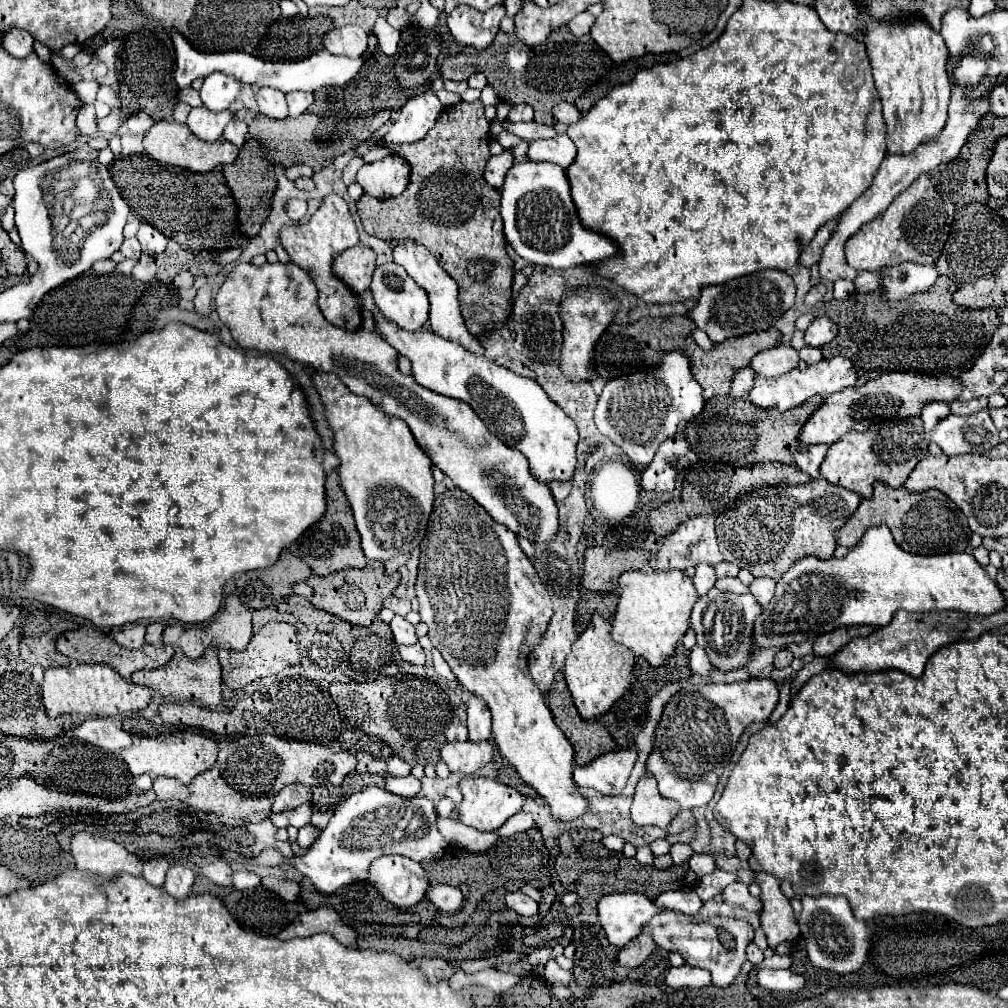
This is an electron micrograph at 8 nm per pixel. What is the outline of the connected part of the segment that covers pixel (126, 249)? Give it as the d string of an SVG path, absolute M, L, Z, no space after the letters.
M126 239L126 241L122 243L120 253L122 253L124 257L128 257L128 259L138 259L138 257L140 257L140 243L138 243L138 239Z

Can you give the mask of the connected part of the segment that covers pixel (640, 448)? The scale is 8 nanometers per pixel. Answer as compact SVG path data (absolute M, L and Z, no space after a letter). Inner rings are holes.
M673 351L662 353L658 367L654 367L648 373L634 373L628 377L610 379L602 395L598 397L594 423L626 455L628 449L636 447L636 451L630 451L638 457L632 463L642 465L646 457L654 459L658 445L664 439L674 437L676 429L692 421L704 405L706 399L702 397L702 387L694 381L688 358L680 352Z

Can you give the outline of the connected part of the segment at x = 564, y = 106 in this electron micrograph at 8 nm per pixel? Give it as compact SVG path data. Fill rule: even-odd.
M560 101L560 103L552 109L552 115L554 115L554 119L556 119L558 123L566 123L566 125L576 123L576 121L580 119L578 109L576 109L572 103L566 103L566 101Z

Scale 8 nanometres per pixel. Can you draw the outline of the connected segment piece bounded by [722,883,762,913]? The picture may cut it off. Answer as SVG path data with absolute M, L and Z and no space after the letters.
M732 883L728 885L724 891L722 891L722 899L724 903L728 905L738 905L738 907L744 907L748 911L754 911L758 913L762 909L762 901L754 899L750 893L748 893L748 887L744 883Z

